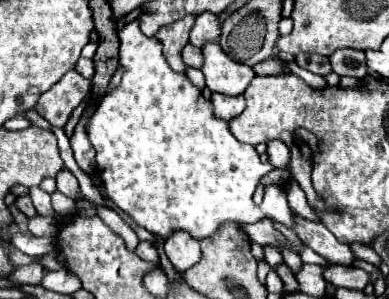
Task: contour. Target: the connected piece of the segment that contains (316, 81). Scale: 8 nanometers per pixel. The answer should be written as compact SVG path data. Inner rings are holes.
M286 62L286 64L288 64L288 68L290 68L294 74L302 78L304 82L312 88L322 89L327 85L324 77L311 73L310 71L298 66L298 64L294 64L294 62Z

